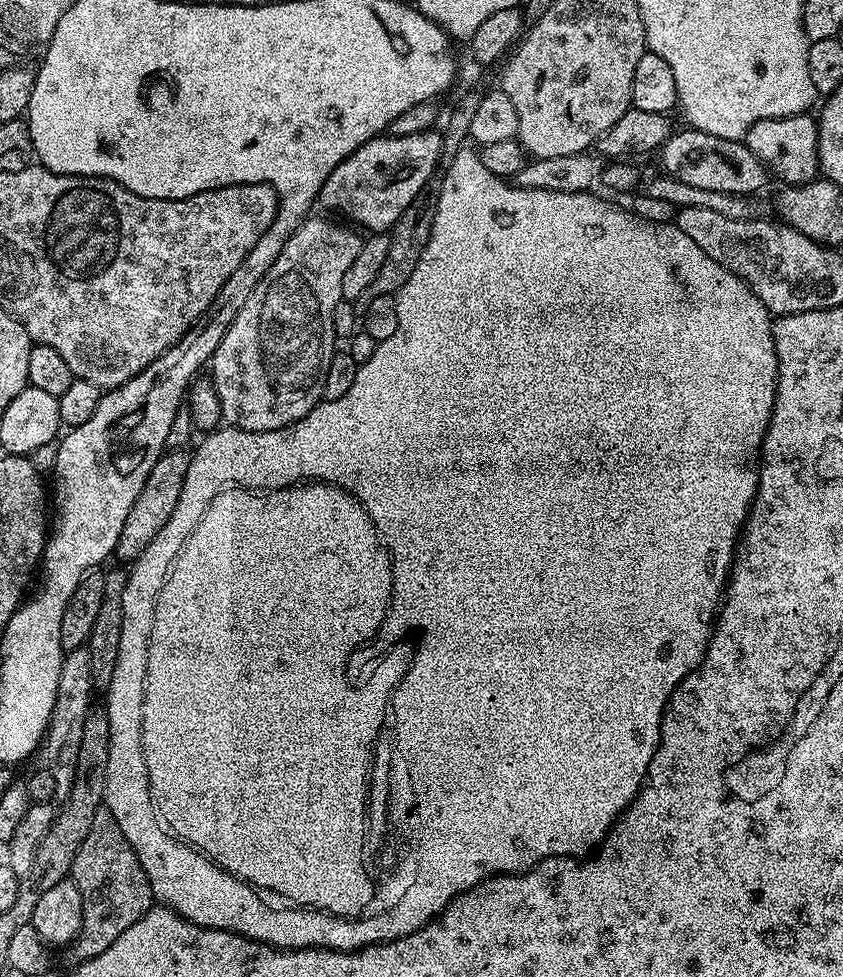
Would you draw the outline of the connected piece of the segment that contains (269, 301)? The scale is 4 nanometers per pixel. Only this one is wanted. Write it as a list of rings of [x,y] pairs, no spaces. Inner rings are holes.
[[[315,218],[305,220],[290,242],[286,242],[274,266],[266,270],[266,278],[254,286],[254,294],[250,294],[238,318],[234,318],[230,330],[226,330],[226,338],[222,338],[210,361],[210,381],[217,390],[225,425],[247,432],[278,430],[288,424],[297,424],[324,400],[326,374],[338,348],[338,337],[332,325],[334,306],[342,299],[342,278],[364,245],[359,236],[361,233],[355,227],[340,224]]]

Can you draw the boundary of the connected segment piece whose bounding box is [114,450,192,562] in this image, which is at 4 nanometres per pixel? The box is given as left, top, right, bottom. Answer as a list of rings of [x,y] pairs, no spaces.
[[[168,450],[154,462],[150,474],[146,478],[146,486],[142,486],[142,494],[134,498],[134,506],[130,506],[130,514],[126,514],[126,523],[122,525],[122,534],[118,534],[118,542],[114,553],[115,559],[131,562],[154,542],[158,530],[170,522],[170,514],[174,514],[174,506],[178,506],[178,498],[182,498],[182,482],[186,482],[186,470],[190,470],[191,455],[184,450]]]

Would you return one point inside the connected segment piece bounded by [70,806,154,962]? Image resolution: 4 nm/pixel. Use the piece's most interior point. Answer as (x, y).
(115, 892)

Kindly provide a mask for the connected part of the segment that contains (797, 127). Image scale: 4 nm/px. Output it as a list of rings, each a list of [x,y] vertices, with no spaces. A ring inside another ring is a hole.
[[[801,114],[798,116],[783,116],[782,118],[770,118],[759,120],[750,126],[750,130],[744,135],[743,142],[761,160],[767,171],[773,177],[776,176],[785,185],[805,184],[817,179],[820,172],[820,159],[818,158],[818,130],[819,123]]]

